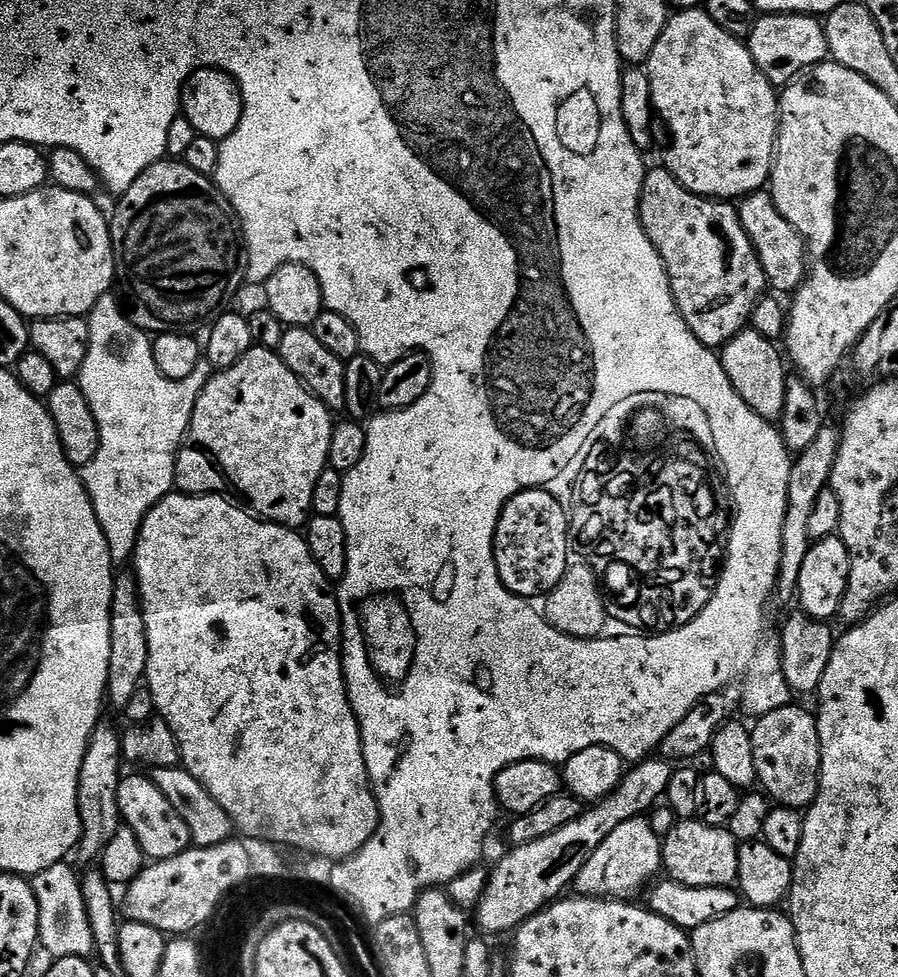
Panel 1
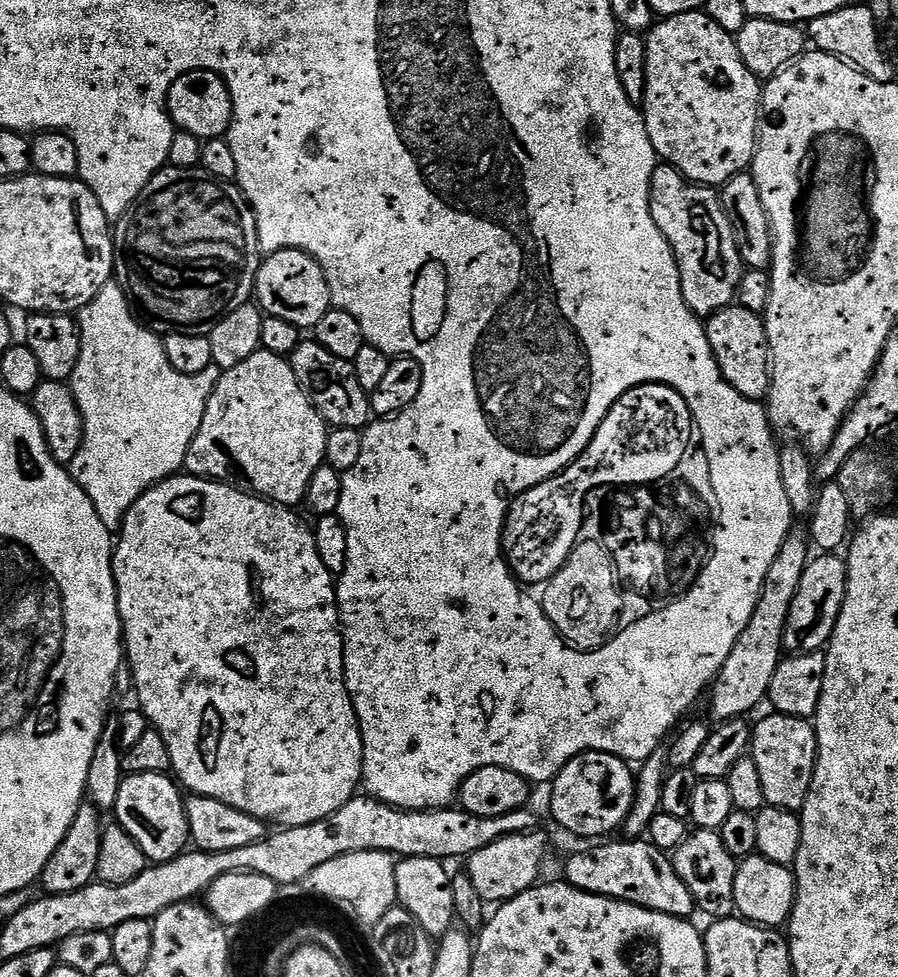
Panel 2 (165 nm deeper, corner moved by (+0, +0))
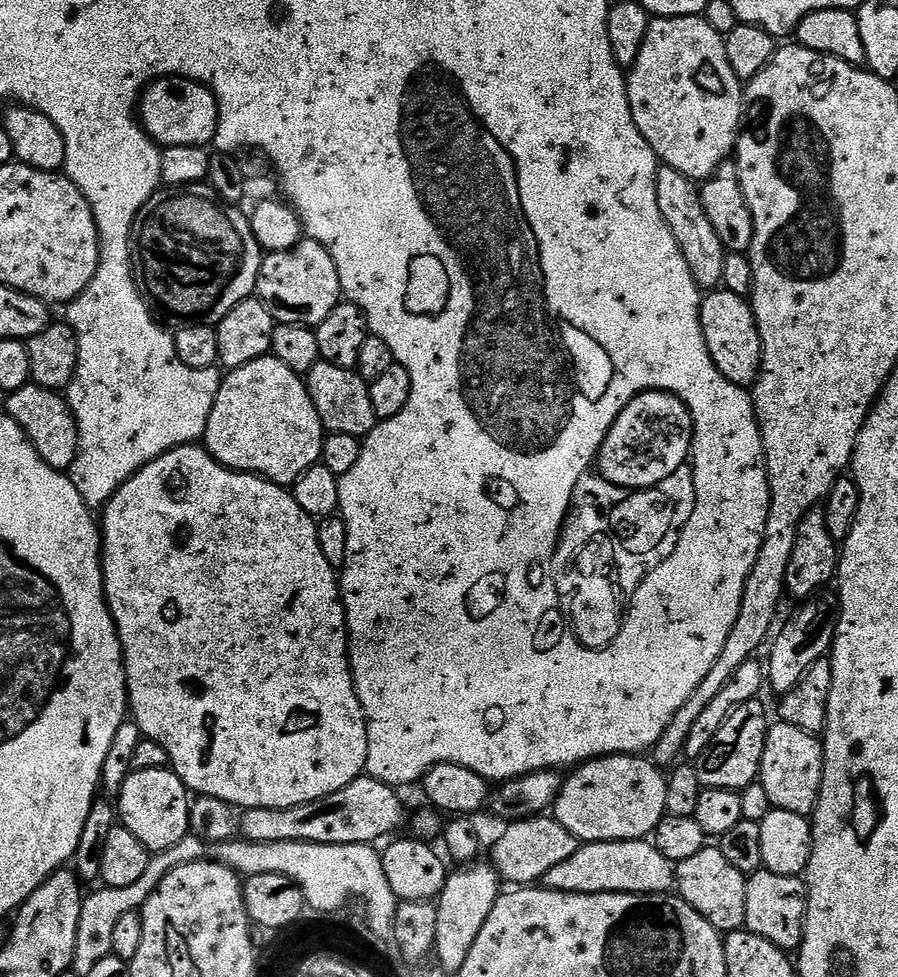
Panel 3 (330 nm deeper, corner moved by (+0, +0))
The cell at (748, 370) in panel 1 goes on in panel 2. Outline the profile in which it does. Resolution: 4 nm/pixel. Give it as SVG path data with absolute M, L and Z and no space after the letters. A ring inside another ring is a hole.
M729 306L707 317L708 341L724 380L751 400L763 401L772 385L772 361L768 354L768 339L764 317L739 306Z

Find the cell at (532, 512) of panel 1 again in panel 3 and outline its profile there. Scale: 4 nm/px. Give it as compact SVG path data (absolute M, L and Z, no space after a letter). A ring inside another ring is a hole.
M642 392L619 412L600 447L598 472L619 488L644 488L667 476L692 446L693 418L687 406L670 392Z

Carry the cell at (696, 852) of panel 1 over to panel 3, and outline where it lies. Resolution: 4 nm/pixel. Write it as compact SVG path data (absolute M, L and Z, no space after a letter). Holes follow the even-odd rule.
M705 846L674 868L674 888L680 899L698 910L698 914L702 914L702 918L706 918L706 922L721 934L739 932L744 928L747 885L748 877L727 860L719 846Z

